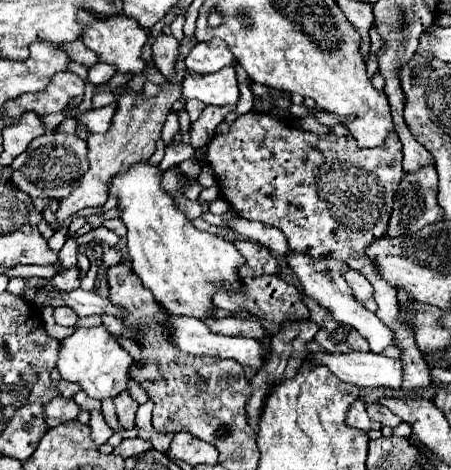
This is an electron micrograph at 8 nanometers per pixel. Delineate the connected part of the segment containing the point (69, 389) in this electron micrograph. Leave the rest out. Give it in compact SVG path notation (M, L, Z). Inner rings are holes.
M54 369L54 373L52 373L52 379L54 379L56 389L60 391L58 395L60 395L60 397L64 397L64 399L72 399L72 397L80 391L80 387L78 387L78 385L74 385L74 383L64 383L62 379L58 379L58 377L56 377L56 369Z

